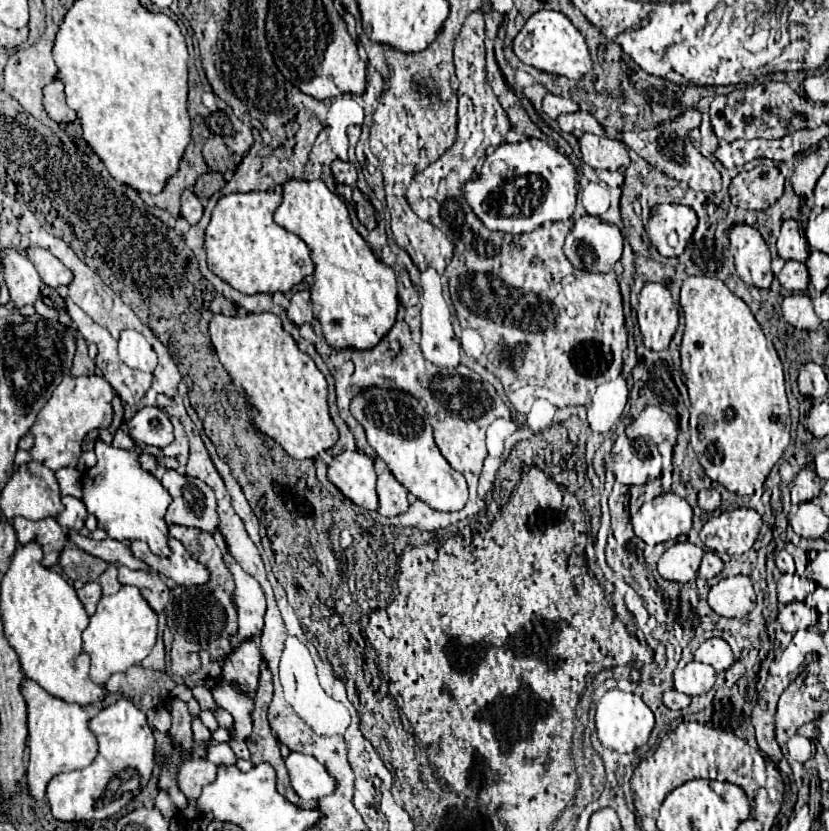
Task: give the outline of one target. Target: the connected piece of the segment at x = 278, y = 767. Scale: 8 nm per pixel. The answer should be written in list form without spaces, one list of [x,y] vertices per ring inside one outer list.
[[[262,664],[260,672],[260,686],[254,696],[254,710],[252,710],[252,734],[246,738],[250,760],[252,764],[270,764],[276,770],[276,788],[278,792],[294,806],[300,804],[300,798],[294,794],[294,790],[288,786],[288,772],[278,748],[278,740],[272,734],[266,718],[266,708],[272,700],[272,674],[266,664]]]

